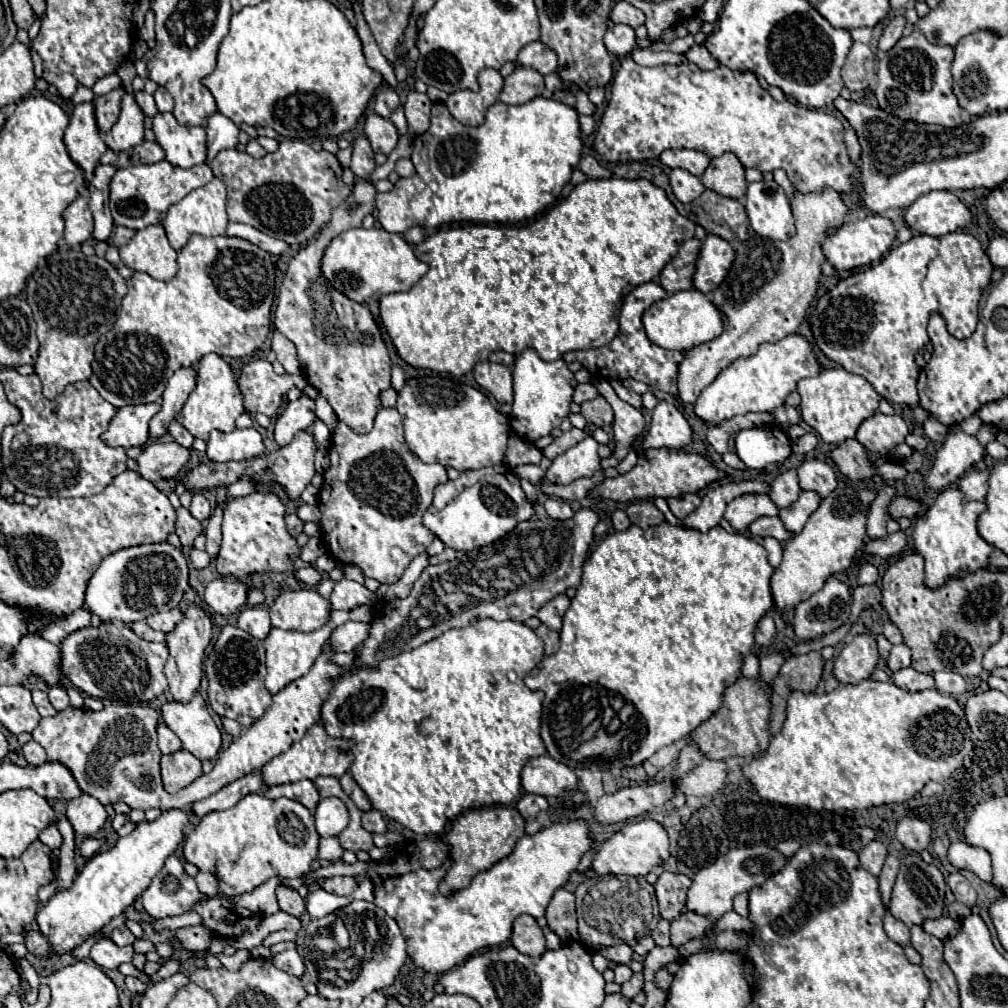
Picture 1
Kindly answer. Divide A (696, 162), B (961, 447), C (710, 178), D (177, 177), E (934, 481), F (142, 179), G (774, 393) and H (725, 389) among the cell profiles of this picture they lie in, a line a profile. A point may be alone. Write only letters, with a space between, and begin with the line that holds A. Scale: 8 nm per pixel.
A
B E
C
D F
G H

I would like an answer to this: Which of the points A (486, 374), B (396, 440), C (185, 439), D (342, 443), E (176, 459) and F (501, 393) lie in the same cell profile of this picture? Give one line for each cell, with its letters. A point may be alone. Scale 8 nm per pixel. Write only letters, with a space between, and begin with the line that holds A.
A F
B D
C
E

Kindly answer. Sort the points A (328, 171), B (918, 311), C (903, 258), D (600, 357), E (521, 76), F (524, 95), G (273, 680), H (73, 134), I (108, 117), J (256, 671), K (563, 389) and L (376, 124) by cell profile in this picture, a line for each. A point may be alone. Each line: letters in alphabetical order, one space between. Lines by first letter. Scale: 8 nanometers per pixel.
A
B C
D
E F
G
H
I
J
K
L

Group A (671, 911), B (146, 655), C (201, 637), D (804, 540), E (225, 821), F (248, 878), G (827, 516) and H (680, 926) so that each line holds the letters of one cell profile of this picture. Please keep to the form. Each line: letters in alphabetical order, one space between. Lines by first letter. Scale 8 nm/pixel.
A
B
C
D G
E F
H

